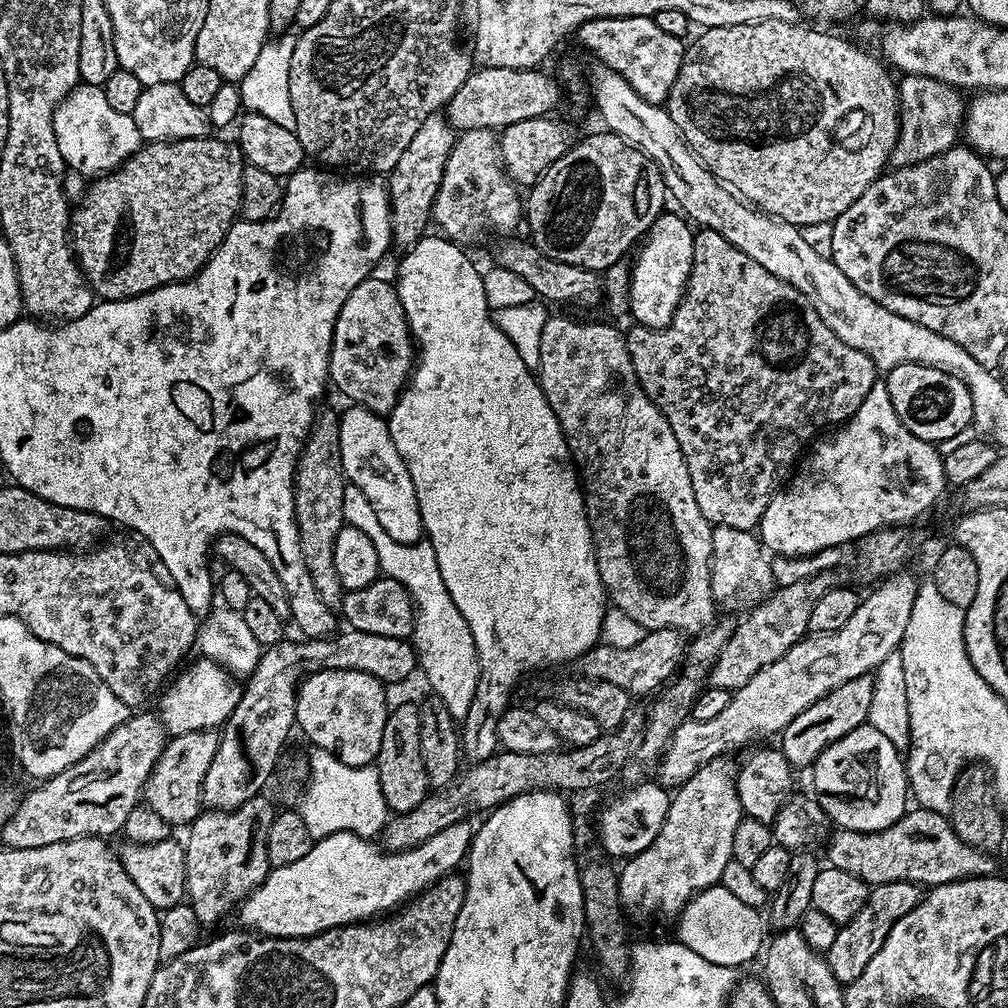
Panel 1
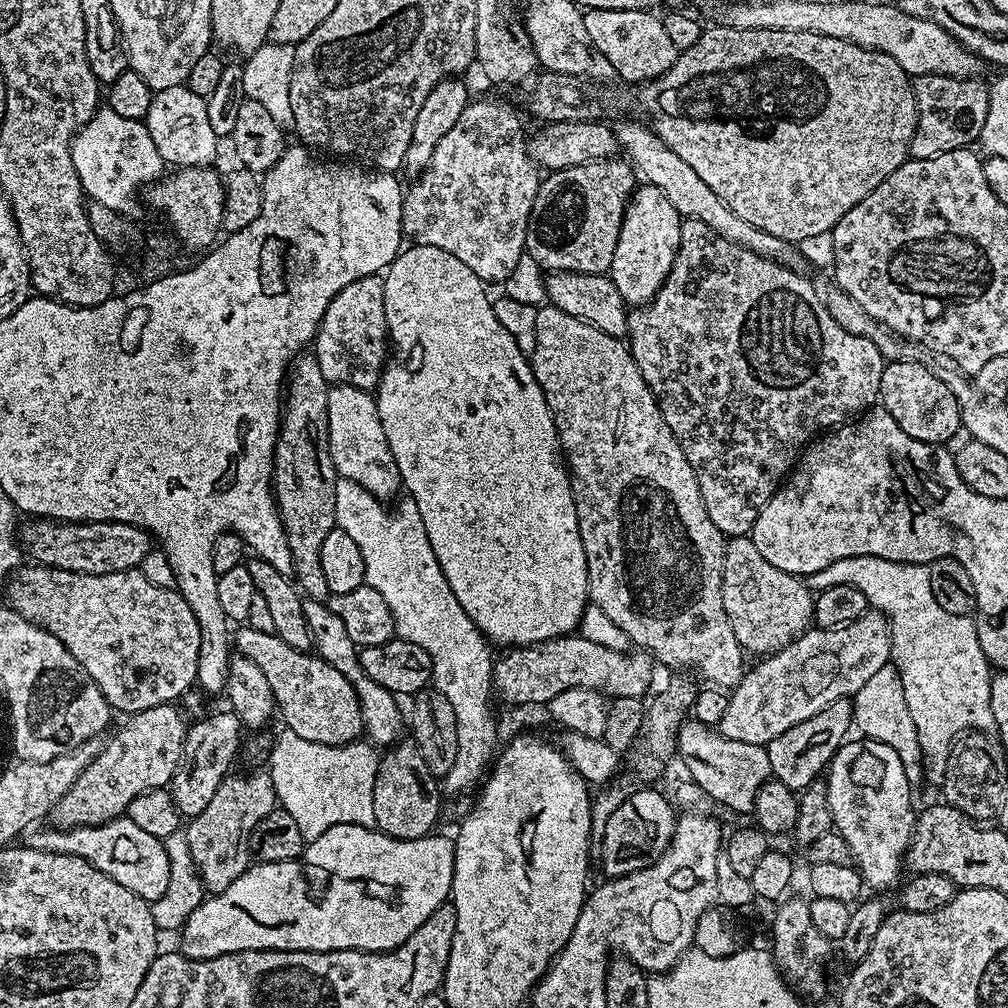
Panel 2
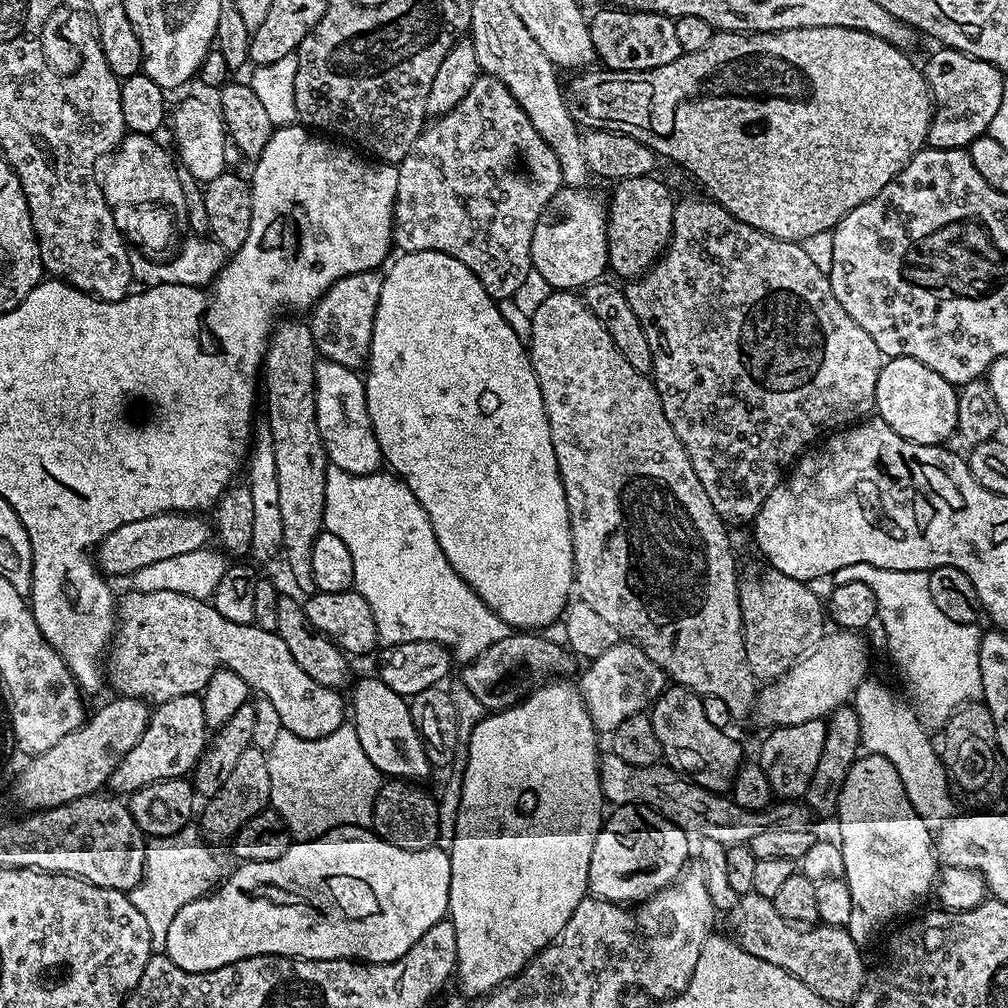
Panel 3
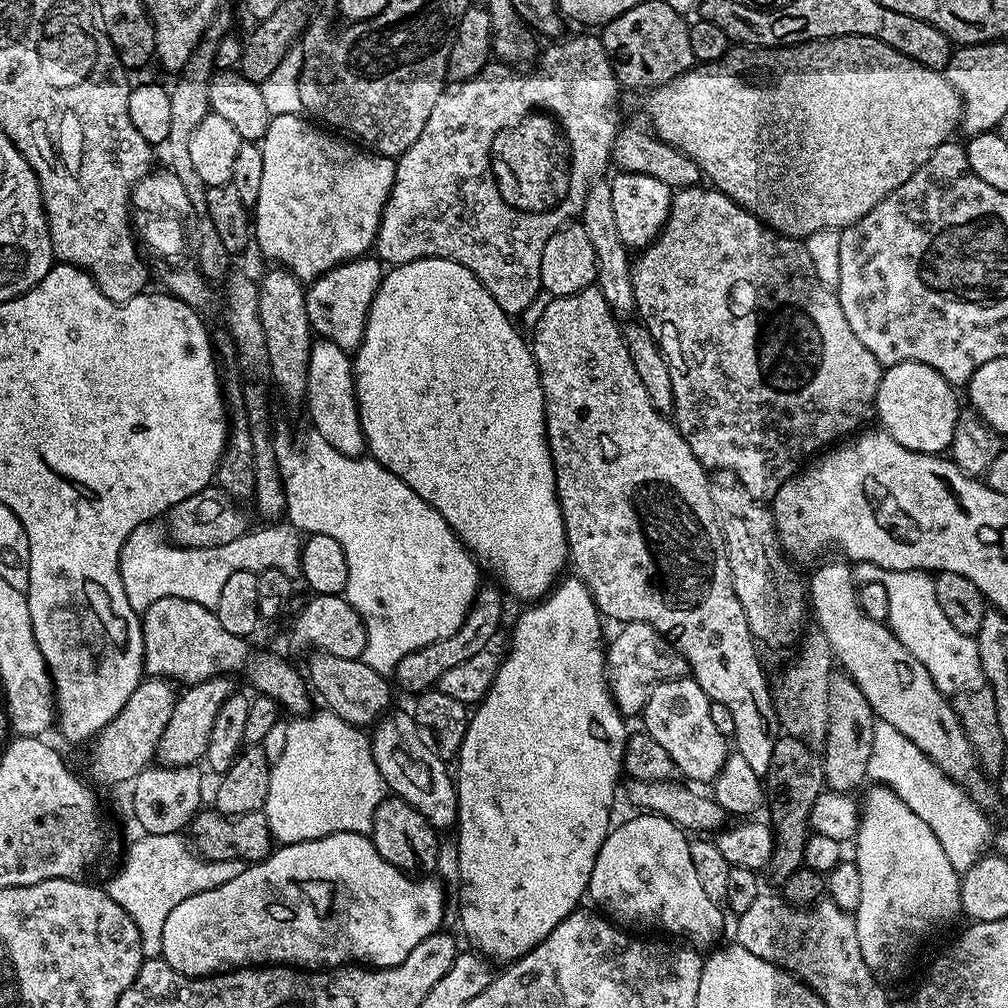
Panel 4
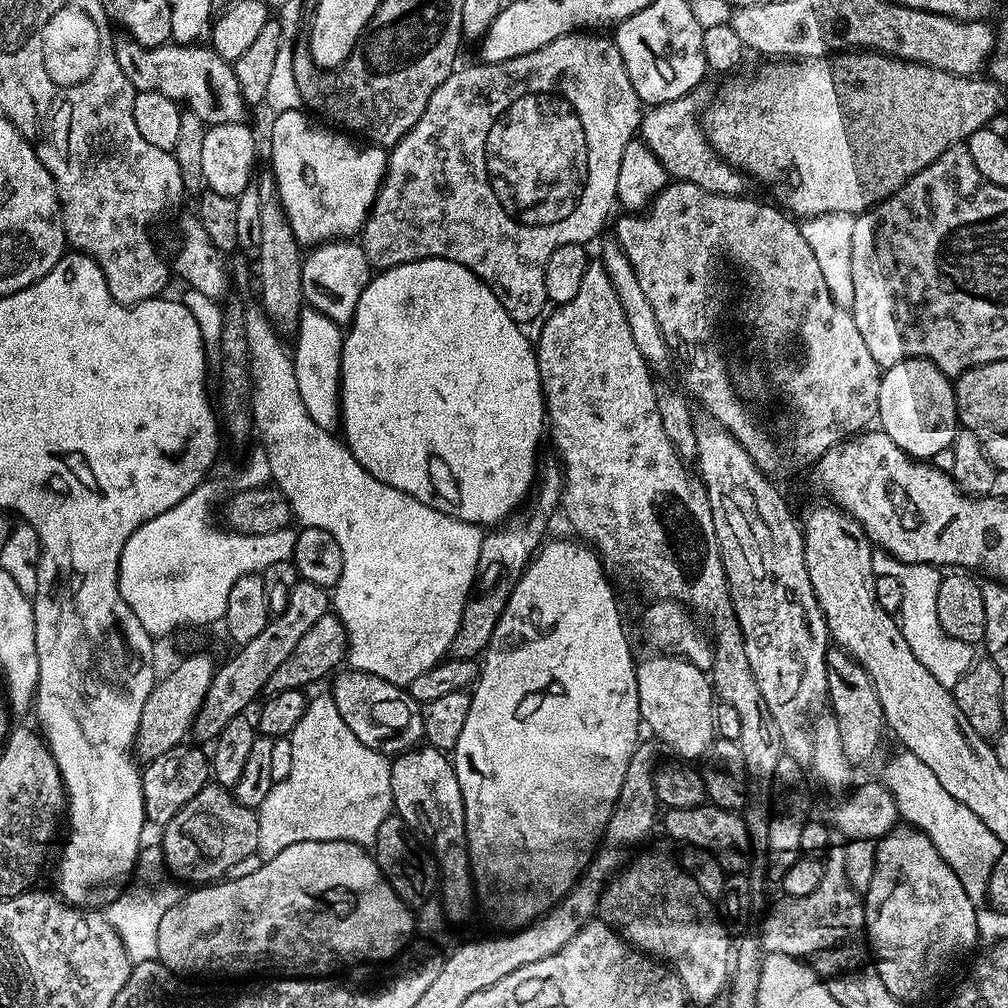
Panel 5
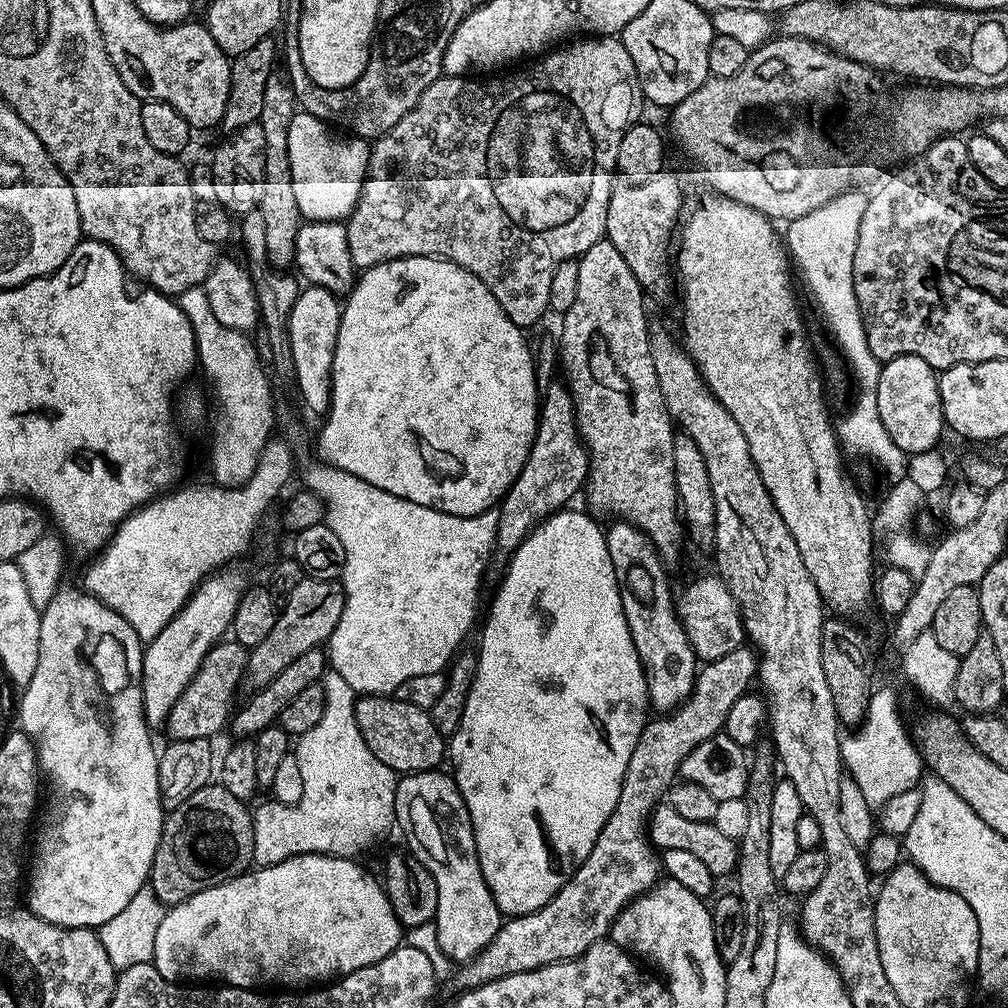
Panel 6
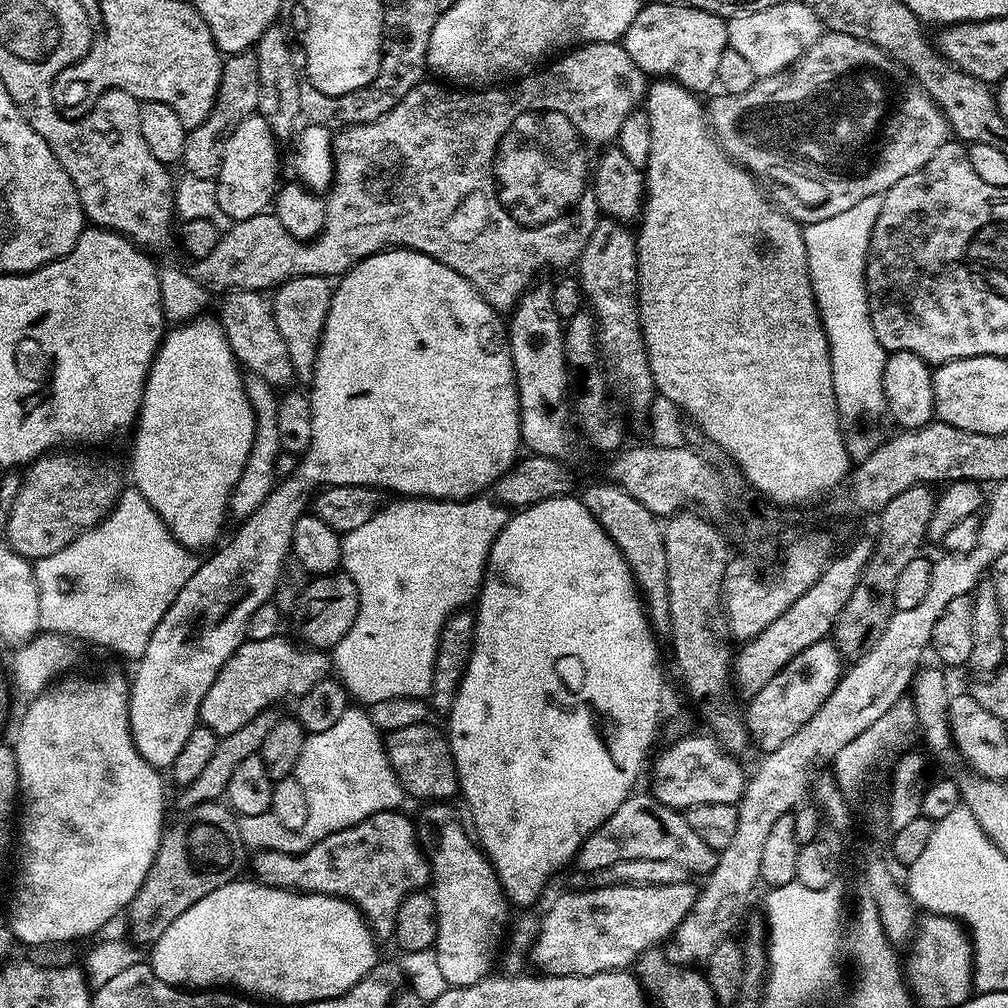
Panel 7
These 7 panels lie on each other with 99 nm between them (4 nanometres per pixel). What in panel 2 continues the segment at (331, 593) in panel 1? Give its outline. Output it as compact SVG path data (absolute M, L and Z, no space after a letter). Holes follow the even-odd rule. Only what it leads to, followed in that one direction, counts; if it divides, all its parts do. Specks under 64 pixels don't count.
M304 354L293 363L290 375L286 380L286 407L282 412L280 440L276 444L276 463L274 465L274 491L276 505L280 510L280 521L284 524L286 538L292 554L292 567L299 587L311 599L327 601L328 579L324 573L322 558L322 542L326 542L326 534L336 526L336 467L330 454L330 430L328 429L328 389L330 385L322 378L322 370L318 370L315 355Z

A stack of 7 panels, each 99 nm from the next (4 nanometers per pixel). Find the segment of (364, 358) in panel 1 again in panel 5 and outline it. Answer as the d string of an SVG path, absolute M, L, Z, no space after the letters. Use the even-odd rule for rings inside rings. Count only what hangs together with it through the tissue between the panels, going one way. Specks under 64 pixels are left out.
M355 239L330 240L327 244L317 244L312 252L302 260L302 294L307 307L326 314L335 324L351 325L354 314L358 310L358 298L362 298L362 290L372 281L374 269L366 258L364 249Z

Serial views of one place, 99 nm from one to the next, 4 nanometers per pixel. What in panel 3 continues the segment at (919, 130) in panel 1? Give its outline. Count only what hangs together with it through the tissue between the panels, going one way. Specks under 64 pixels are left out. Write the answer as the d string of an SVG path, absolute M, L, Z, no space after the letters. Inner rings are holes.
M941 47L925 64L924 80L932 92L932 122L928 131L929 148L967 149L978 137L985 135L1001 105L1005 73L990 62Z

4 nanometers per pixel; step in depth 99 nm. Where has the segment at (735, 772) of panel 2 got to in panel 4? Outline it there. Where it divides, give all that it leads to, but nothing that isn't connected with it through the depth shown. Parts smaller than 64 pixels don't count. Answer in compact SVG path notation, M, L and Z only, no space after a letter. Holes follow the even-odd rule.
M661 680L652 687L642 713L643 731L648 732L654 742L660 743L666 749L666 754L670 754L670 758L674 758L677 773L681 777L685 776L683 779L688 782L715 780L718 770L722 770L730 754L729 741L718 734L714 721L710 719L711 705L712 701L696 680Z

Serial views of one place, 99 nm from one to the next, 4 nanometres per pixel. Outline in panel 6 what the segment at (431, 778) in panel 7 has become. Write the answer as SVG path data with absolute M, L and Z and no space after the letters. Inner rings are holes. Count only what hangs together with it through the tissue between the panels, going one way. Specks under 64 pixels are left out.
M388 694L361 695L356 702L358 728L366 746L374 750L378 762L390 766L397 774L431 772L439 769L446 760L446 737L434 726L431 715L425 709L397 700Z

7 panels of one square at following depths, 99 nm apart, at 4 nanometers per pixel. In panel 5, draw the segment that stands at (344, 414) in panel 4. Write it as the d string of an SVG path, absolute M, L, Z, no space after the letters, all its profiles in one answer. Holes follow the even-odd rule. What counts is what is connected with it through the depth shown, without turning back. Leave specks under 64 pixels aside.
M305 307L295 325L296 352L292 356L294 374L298 378L298 390L302 394L302 406L306 406L306 414L318 422L318 426L329 430L341 427L340 418L340 367L342 366L342 350L345 333L341 325L335 324L326 314Z

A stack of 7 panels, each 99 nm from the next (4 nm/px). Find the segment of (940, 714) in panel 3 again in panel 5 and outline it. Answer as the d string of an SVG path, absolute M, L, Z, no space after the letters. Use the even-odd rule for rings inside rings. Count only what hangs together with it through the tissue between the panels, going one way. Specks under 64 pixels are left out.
M876 550L872 553L872 572L877 576L893 576L902 586L902 606L898 613L898 623L910 650L914 650L914 658L942 682L942 686L952 689L966 674L966 670L974 662L973 645L958 642L958 638L950 638L946 630L942 630L942 622L938 622L938 586L942 575L941 569L934 564L907 564L894 558L888 552Z

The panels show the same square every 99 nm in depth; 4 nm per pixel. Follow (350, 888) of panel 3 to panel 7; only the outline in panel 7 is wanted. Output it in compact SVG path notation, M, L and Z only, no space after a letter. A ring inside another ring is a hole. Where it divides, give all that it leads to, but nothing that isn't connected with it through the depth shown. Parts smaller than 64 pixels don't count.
M237 878L226 886L218 886L218 890L194 902L186 914L178 914L178 918L166 926L166 934L162 934L162 938L158 938L150 948L152 969L162 982L191 985L196 990L231 986L252 998L303 1006L306 1002L340 996L378 963L377 937L351 900L327 896L324 892L271 888L269 884L261 884L255 879L244 879Z

